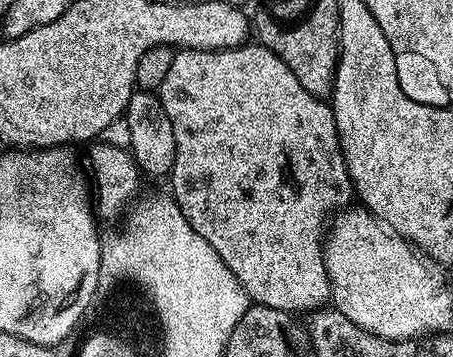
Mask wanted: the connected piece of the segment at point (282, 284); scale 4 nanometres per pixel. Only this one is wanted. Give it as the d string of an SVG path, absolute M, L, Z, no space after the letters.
M242 45L232 47L226 51L190 51L181 49L174 54L171 61L171 69L160 89L161 104L167 109L167 117L171 117L171 129L175 129L175 165L171 172L173 179L173 191L171 198L177 202L183 217L219 253L223 265L235 273L237 280L243 285L243 289L249 294L254 304L262 303L271 309L279 309L290 313L305 311L312 313L326 306L330 298L329 277L325 264L325 236L327 234L327 220L334 213L350 206L354 202L355 192L353 182L347 169L347 161L341 152L339 133L335 125L332 106L322 96L307 93L303 85L299 85L299 77L287 69L271 49L260 45Z

